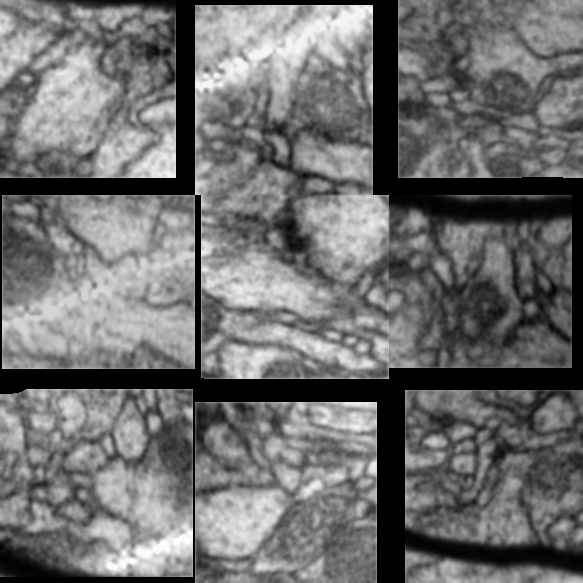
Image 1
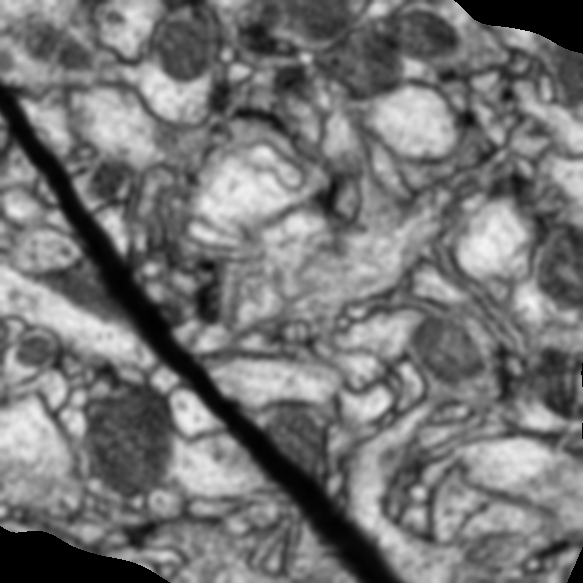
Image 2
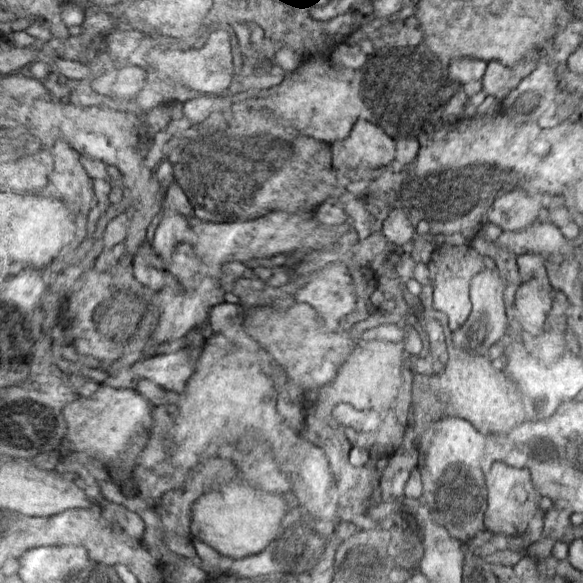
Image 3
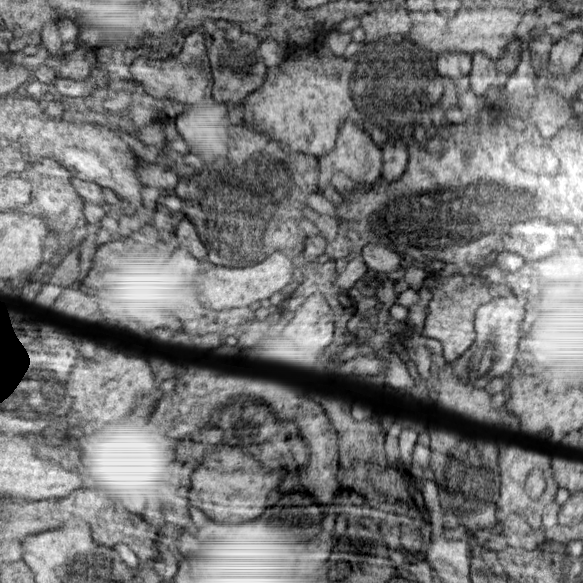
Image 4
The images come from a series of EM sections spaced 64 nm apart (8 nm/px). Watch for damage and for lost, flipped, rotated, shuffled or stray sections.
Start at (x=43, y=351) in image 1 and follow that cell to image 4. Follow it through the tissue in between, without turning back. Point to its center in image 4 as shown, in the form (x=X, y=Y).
(x=395, y=156)

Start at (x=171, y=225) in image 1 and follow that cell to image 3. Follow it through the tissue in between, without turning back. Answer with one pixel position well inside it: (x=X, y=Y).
(x=567, y=43)

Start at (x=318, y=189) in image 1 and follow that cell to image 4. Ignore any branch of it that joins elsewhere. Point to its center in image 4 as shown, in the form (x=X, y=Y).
(x=89, y=349)

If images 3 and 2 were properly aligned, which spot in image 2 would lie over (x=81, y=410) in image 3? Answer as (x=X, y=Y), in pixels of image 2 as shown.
(x=513, y=270)

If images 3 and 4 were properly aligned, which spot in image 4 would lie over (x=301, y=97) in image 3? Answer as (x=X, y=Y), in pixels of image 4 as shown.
(x=289, y=99)

